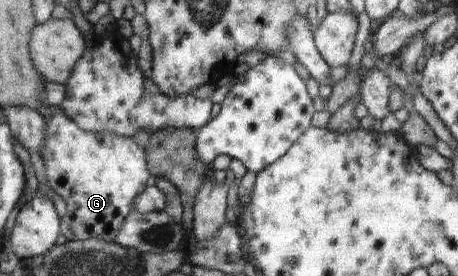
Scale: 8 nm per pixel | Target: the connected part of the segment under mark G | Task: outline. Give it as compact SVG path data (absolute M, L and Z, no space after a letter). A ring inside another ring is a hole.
M56 114L46 118L46 129L40 155L45 165L46 179L50 189L64 199L66 213L60 218L61 233L67 240L98 238L114 242L124 218L132 211L135 197L152 183L143 146L132 138L125 138L110 132L92 133L82 131L66 115Z

